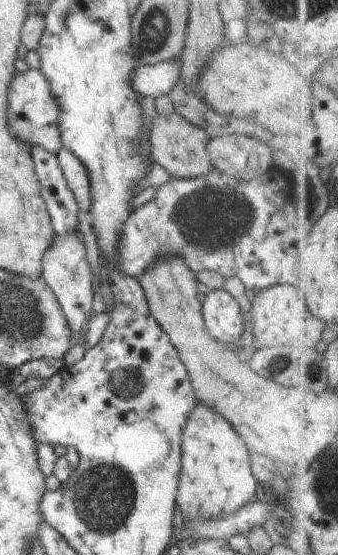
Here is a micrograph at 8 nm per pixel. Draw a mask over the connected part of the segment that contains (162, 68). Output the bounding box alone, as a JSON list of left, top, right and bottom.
[133,57,181,99]

